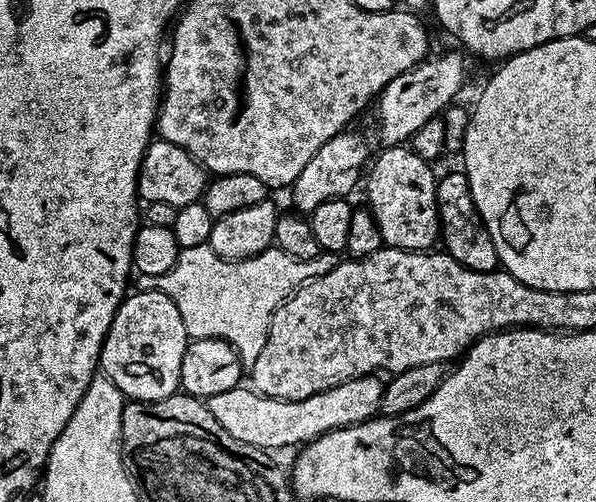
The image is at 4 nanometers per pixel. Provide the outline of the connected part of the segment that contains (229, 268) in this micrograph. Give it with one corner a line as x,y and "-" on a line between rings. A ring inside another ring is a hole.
201,244
181,249
176,266
172,266
168,274
138,276
136,282
139,289
159,292
176,302
176,310
180,310
180,319
190,340
216,338
228,342
238,351
243,365
249,366
260,358
264,334
270,329
274,311
296,289
317,276
328,274
338,263
337,252
322,251
316,258
297,260
276,246
252,258
225,260
209,244

